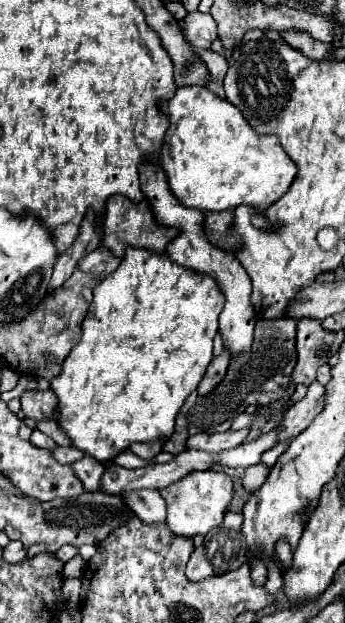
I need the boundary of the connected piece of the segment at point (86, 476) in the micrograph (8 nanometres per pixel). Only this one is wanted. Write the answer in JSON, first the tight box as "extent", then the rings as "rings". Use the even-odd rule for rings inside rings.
{"extent":[70,456,104,492],"rings":[[[84,456],[82,460],[70,464],[72,472],[76,472],[76,476],[82,480],[84,488],[90,490],[90,492],[96,492],[98,490],[98,484],[100,484],[100,476],[104,474],[104,464],[100,464],[98,460],[94,460],[92,456]]]}

